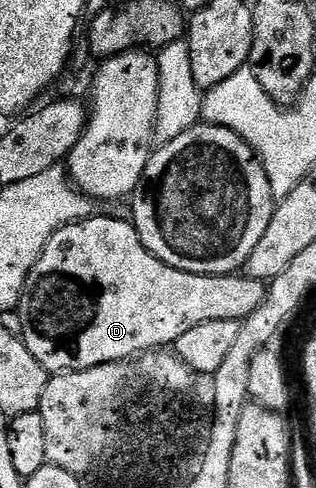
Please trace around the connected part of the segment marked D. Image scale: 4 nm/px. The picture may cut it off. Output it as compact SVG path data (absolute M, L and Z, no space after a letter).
M92 216L83 219L82 222L71 222L67 226L62 226L45 244L45 252L41 252L37 264L33 264L33 272L29 272L29 276L25 280L25 288L21 292L17 311L17 319L19 318L17 330L23 343L29 348L29 352L33 352L37 364L45 367L48 375L54 376L72 370L88 370L110 362L125 362L153 350L174 347L176 340L184 332L189 332L189 328L197 328L197 324L209 324L209 320L233 320L240 323L265 300L267 286L257 278L247 277L246 273L194 274L178 270L161 260L157 260L157 256L153 256L153 252L149 252L149 248L145 248L145 244L139 233L135 231L134 225L126 217L123 218Z

